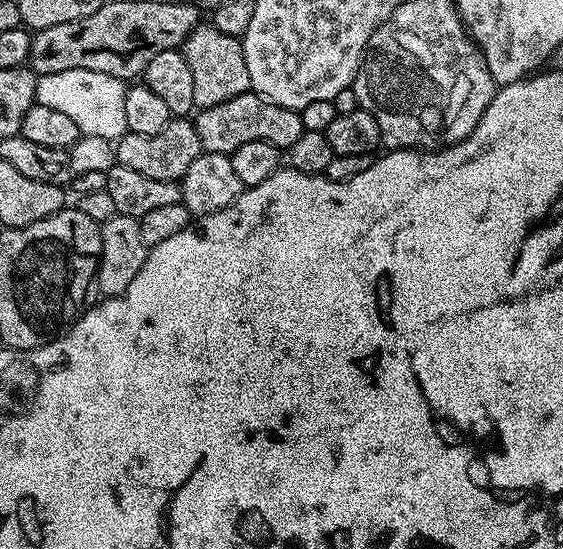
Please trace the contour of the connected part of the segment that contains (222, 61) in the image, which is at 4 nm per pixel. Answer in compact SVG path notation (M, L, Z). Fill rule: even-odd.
M211 25L195 27L182 48L184 56L192 64L194 73L194 101L203 109L210 105L222 105L230 97L247 95L250 91L250 69L246 69L244 44Z

